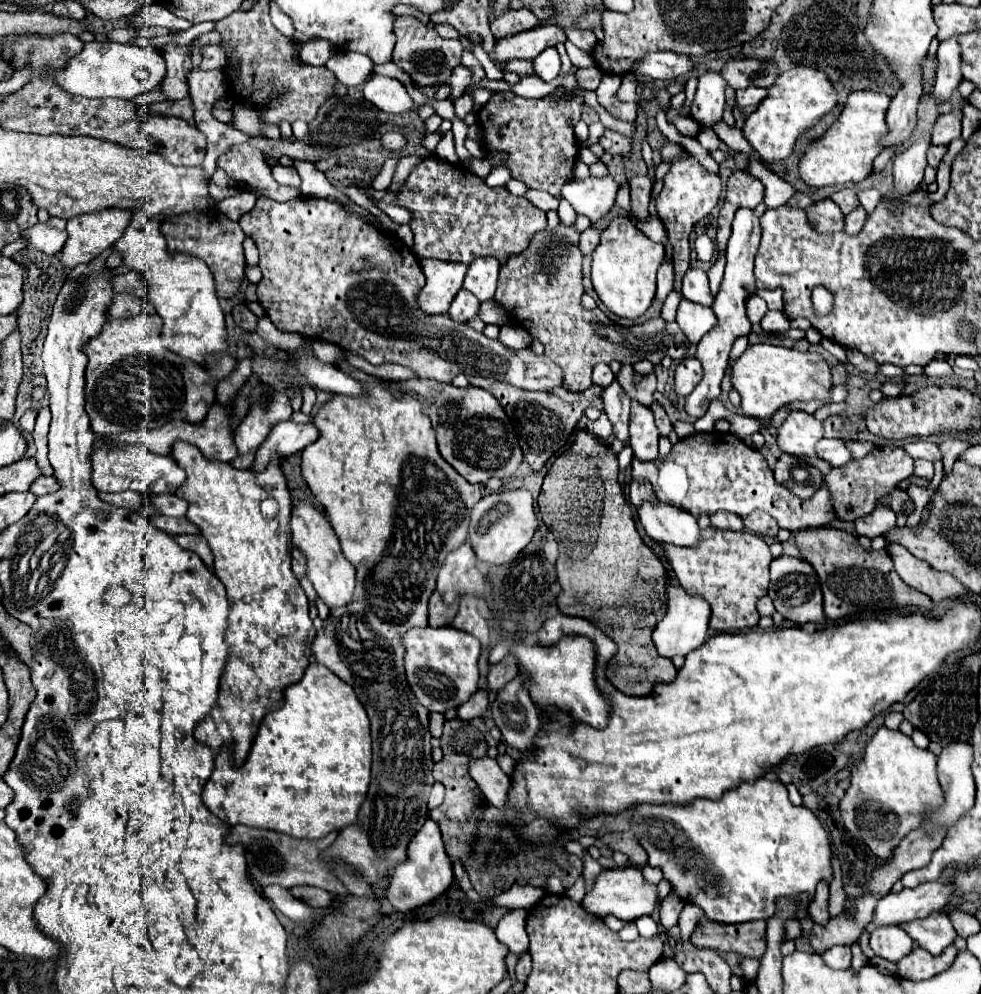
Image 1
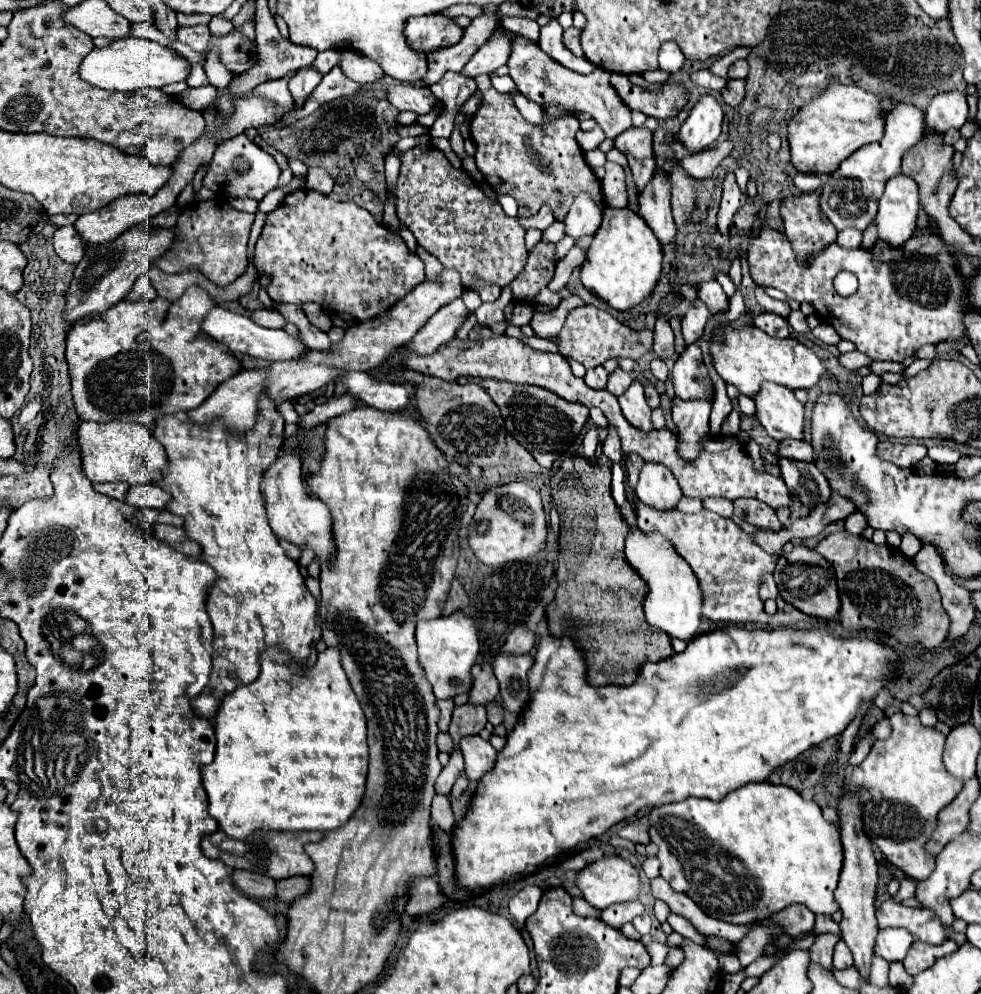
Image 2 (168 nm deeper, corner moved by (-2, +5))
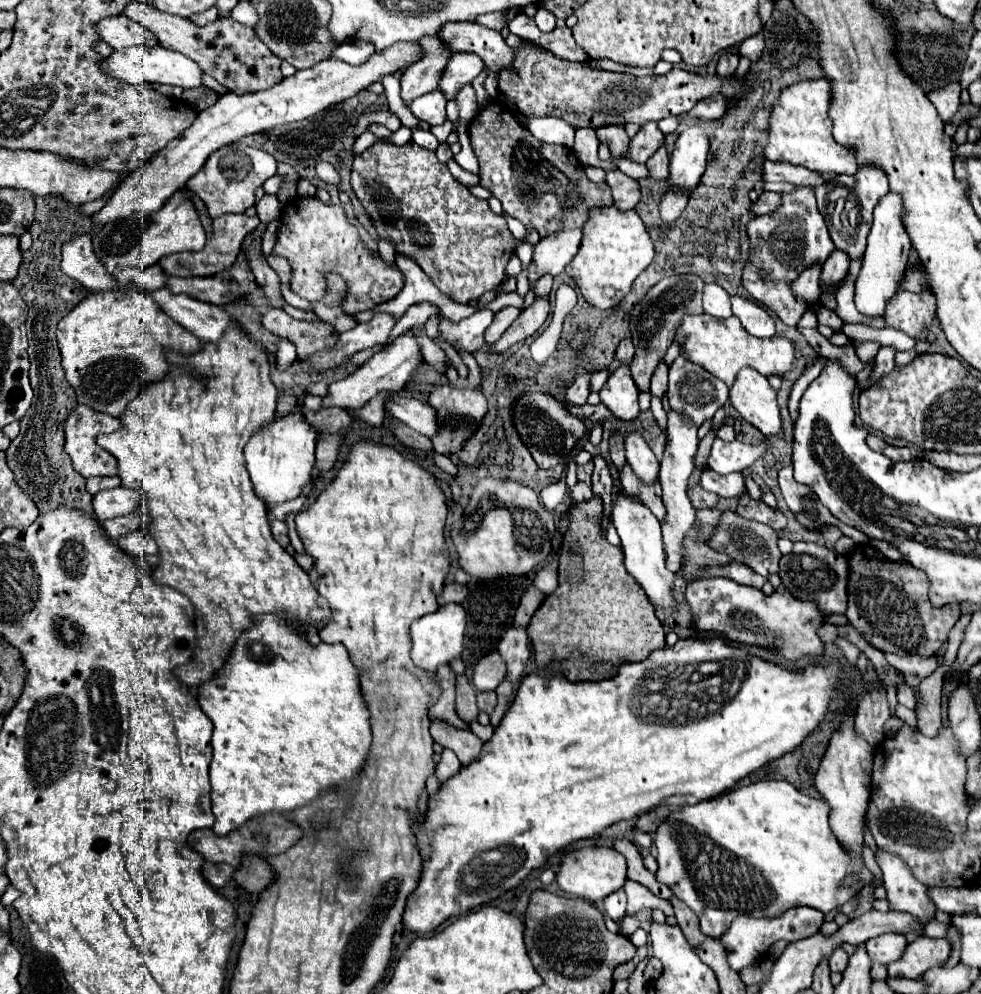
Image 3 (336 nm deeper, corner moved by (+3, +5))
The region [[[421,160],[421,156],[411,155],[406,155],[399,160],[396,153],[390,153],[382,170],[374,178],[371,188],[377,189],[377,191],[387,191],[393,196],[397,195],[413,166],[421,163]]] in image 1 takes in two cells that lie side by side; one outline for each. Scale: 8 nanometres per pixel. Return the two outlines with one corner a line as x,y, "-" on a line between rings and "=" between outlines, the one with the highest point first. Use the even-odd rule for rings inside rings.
390,153
390,156
385,160
384,166
379,174
374,178
371,188
377,191
387,191
392,184
392,178
398,164
396,153
=
406,155
402,157
400,160
398,160
398,164
396,166
396,170
392,178
392,184
390,184
387,193
390,193
390,195
393,196
397,195
400,186
404,184
404,180
406,180
406,177
408,177
408,174
410,174
411,169
413,169
413,166
416,166
419,163
421,163
421,160
421,156
411,155

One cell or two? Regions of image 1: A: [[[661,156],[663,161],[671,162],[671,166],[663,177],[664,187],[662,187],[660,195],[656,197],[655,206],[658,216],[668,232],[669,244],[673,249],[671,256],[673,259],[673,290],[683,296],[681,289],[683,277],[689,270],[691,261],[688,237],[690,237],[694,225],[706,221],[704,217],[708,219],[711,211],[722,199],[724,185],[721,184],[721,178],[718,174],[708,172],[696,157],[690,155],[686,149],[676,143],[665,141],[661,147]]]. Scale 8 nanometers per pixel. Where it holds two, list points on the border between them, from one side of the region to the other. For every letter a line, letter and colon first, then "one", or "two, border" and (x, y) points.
A: one

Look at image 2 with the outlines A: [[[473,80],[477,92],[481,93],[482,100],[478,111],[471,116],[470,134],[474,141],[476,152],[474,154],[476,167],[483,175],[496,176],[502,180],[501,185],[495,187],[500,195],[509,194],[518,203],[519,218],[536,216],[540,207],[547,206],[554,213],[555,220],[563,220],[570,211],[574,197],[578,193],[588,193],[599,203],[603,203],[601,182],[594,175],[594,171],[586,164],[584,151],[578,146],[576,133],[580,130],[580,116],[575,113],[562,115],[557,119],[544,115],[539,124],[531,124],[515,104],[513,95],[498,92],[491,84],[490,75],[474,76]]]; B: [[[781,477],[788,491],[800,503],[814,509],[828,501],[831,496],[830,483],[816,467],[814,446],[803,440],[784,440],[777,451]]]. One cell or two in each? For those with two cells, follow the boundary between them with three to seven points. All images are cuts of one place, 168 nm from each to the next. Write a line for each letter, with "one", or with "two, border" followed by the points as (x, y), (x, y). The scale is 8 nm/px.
A: one
B: two, border (779, 457), (784, 456), (814, 463)

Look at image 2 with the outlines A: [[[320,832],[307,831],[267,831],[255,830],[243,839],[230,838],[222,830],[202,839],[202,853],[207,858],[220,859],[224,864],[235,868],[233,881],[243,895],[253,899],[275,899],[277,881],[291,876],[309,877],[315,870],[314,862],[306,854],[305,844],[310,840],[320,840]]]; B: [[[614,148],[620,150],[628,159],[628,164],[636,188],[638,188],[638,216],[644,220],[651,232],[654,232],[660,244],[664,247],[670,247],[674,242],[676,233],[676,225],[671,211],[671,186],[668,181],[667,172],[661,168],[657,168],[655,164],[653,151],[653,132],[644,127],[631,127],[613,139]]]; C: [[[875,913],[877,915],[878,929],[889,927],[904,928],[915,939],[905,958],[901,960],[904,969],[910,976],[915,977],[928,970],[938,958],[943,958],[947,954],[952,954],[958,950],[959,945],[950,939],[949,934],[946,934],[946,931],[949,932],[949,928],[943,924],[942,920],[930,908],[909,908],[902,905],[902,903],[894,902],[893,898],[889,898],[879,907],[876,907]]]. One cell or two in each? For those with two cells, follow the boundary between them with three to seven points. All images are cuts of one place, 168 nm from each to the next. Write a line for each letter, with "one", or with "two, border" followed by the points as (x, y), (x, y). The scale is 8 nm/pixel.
A: two, border (235, 869), (256, 871), (276, 881)
B: two, border (656, 166), (652, 177), (640, 193)
C: two, border (948, 936), (939, 944), (915, 940)

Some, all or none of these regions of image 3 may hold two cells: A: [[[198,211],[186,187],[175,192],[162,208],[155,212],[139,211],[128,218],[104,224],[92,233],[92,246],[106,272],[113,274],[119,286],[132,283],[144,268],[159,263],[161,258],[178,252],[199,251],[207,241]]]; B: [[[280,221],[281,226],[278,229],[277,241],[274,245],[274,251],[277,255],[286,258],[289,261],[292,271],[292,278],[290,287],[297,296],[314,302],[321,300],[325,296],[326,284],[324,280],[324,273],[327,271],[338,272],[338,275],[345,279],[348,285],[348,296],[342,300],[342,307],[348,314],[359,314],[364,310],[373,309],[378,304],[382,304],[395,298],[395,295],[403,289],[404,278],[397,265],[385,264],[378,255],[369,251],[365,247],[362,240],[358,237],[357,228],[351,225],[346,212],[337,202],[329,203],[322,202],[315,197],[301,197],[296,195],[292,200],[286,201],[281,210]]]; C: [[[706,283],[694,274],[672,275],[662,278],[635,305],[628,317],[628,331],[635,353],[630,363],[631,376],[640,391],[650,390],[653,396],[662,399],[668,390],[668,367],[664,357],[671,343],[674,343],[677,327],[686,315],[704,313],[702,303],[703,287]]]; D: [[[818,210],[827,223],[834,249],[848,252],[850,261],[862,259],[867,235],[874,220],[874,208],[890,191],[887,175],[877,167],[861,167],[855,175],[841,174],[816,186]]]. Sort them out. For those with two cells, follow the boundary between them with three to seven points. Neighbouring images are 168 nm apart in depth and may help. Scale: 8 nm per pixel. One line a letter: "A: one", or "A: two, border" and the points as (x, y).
A: one
B: one
C: two, border (663, 361), (657, 365), (652, 373), (649, 381), (650, 389)
D: one

